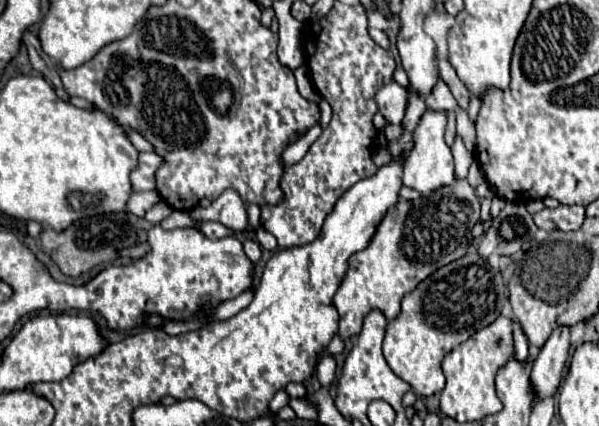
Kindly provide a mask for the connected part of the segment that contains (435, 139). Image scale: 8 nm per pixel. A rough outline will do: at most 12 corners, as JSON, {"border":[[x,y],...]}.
{"border":[[424,113],[404,185],[430,193],[454,181],[446,113]]}

